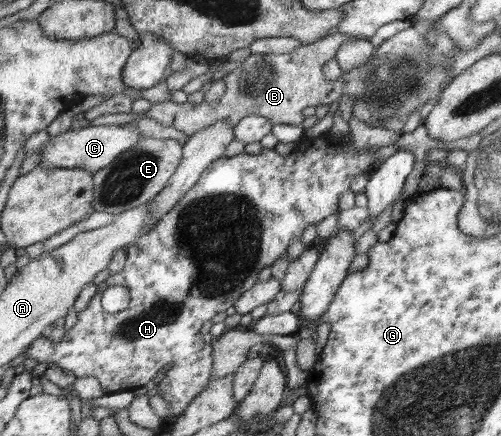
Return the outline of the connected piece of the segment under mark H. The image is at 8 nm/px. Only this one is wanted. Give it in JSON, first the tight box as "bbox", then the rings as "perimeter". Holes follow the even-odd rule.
{"bbox":[24,134,376,416],"perimeter":[[[321,134],[318,138],[307,138],[303,137],[298,143],[297,148],[294,150],[290,155],[288,156],[281,156],[281,154],[278,154],[275,149],[268,150],[265,149],[261,154],[257,154],[257,156],[252,156],[251,154],[241,154],[232,158],[221,158],[219,161],[216,161],[214,165],[211,165],[209,168],[205,170],[205,172],[202,173],[202,178],[195,184],[194,188],[190,190],[190,192],[187,192],[186,196],[183,196],[182,200],[179,200],[178,204],[174,206],[174,208],[170,211],[170,213],[167,213],[164,217],[161,217],[156,226],[147,234],[143,235],[141,239],[139,239],[135,244],[129,246],[129,249],[126,252],[126,260],[125,265],[123,266],[123,270],[119,272],[112,273],[106,280],[99,283],[99,285],[95,286],[96,293],[92,297],[91,301],[87,304],[87,307],[85,310],[81,310],[81,312],[77,313],[78,319],[77,323],[68,331],[65,331],[63,334],[63,339],[55,346],[55,342],[53,340],[49,339],[48,337],[39,337],[39,340],[35,341],[33,345],[31,345],[31,349],[25,350],[24,354],[26,355],[27,359],[31,359],[32,361],[36,361],[38,363],[47,363],[49,364],[55,364],[55,366],[58,366],[59,368],[63,370],[67,370],[68,372],[71,372],[73,376],[76,376],[76,378],[89,378],[89,376],[93,376],[93,378],[97,378],[99,380],[101,386],[103,386],[103,390],[105,390],[105,393],[113,393],[113,392],[120,392],[120,391],[133,391],[133,388],[139,388],[141,386],[145,386],[149,382],[149,380],[153,380],[155,376],[157,376],[157,372],[163,368],[163,366],[167,366],[167,364],[173,364],[173,368],[171,370],[167,371],[167,374],[165,374],[164,378],[157,384],[159,387],[159,390],[157,390],[157,394],[159,396],[162,396],[165,398],[165,400],[169,401],[169,405],[171,405],[171,416],[181,416],[183,412],[189,406],[191,405],[191,402],[193,402],[194,398],[198,396],[199,393],[203,392],[203,389],[207,388],[207,385],[211,384],[211,364],[214,364],[214,358],[211,358],[211,344],[203,342],[201,340],[201,336],[199,336],[199,328],[203,326],[203,322],[205,320],[211,320],[217,312],[225,312],[227,308],[231,308],[231,306],[234,306],[235,301],[239,300],[239,297],[242,296],[243,293],[247,292],[247,290],[253,288],[255,284],[257,284],[258,281],[258,272],[261,272],[266,267],[270,267],[274,264],[275,261],[280,260],[283,258],[283,256],[286,256],[287,251],[289,250],[289,243],[293,241],[293,239],[299,239],[301,238],[301,234],[303,233],[303,230],[305,228],[308,228],[311,224],[317,224],[321,222],[321,220],[324,220],[327,218],[327,216],[330,216],[331,214],[334,214],[335,212],[339,212],[339,197],[341,197],[341,193],[349,190],[349,184],[351,184],[351,178],[355,178],[355,176],[359,176],[369,168],[369,164],[371,164],[371,158],[369,158],[369,154],[367,154],[367,150],[376,150],[376,149],[355,149],[352,146],[352,143],[349,141],[347,143],[343,142],[337,142],[333,140],[333,138],[329,137],[329,134]],[[110,286],[125,286],[129,289],[129,296],[130,296],[130,302],[129,306],[125,308],[125,310],[121,310],[121,312],[117,312],[115,314],[110,314],[101,306],[101,299],[102,294],[107,287]]]}

